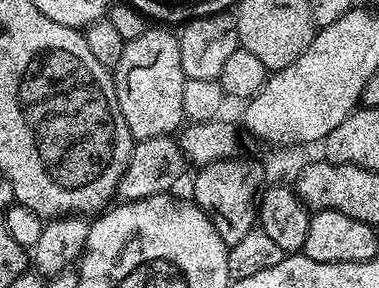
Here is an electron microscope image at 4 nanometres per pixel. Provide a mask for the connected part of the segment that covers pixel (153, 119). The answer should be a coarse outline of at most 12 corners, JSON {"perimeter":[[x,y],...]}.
{"perimeter":[[148,28],[114,67],[133,139],[175,135],[180,39]]}

